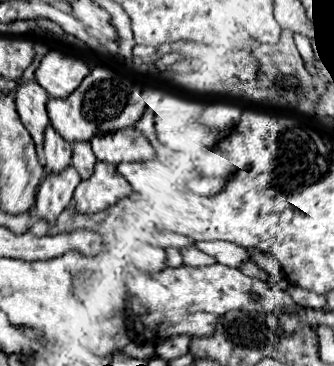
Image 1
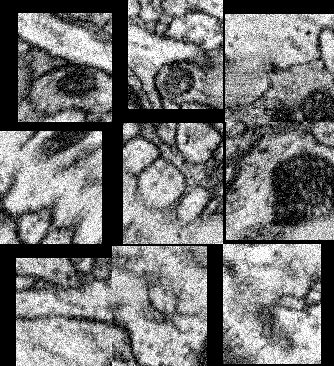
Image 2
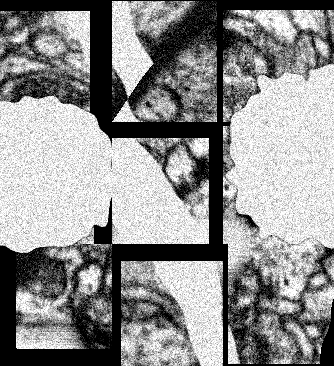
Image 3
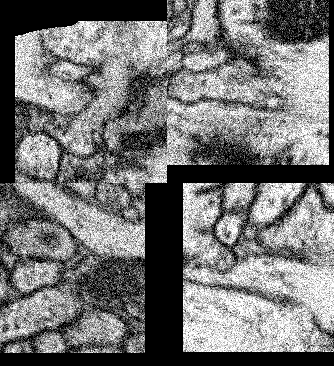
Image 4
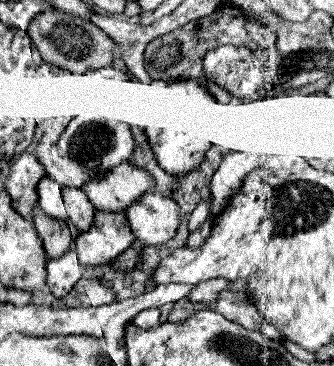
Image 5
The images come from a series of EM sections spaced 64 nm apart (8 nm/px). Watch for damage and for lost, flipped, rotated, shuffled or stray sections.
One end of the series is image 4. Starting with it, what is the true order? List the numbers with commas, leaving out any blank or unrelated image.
4, 2, 5, 1, 3

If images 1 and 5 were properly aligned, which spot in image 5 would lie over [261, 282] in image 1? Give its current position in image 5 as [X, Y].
[250, 333]

